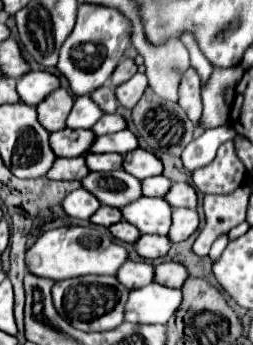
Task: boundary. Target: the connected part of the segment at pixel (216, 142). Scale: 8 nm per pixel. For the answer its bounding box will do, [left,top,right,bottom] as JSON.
[181,126,237,170]

